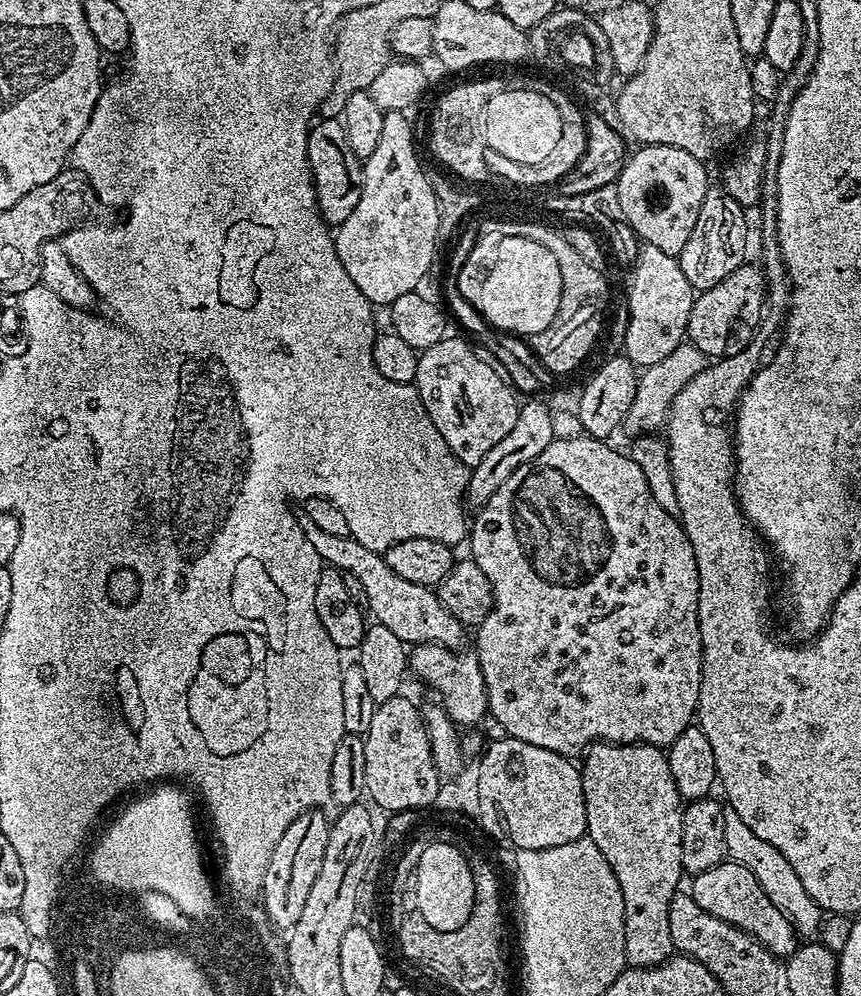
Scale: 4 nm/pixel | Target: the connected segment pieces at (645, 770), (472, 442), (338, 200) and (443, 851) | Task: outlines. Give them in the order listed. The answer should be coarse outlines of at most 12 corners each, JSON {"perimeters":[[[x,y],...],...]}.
{"perimeters":[[[593,743],[587,839],[624,903],[624,958],[674,954],[685,801],[665,749]],[[455,334],[418,355],[414,381],[446,446],[475,466],[521,401]],[[344,121],[308,129],[308,161],[320,216],[350,218],[362,198],[364,165]],[[456,845],[422,852],[414,907],[434,930],[458,930],[474,878]]]}

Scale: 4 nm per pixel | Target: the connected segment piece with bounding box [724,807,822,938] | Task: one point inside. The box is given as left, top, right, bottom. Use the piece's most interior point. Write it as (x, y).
(775, 875)

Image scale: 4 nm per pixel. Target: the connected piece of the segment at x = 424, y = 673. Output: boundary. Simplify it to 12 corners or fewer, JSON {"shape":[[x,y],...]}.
{"shape":[[418,644],[410,672],[457,724],[489,715],[475,651]]}

